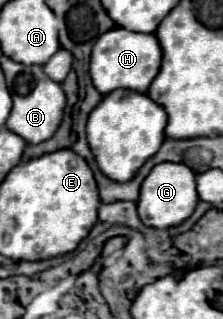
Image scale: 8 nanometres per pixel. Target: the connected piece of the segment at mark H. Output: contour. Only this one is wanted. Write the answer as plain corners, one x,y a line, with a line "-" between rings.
111,28
97,38
91,54
91,80
101,94
109,94
113,88
129,88
135,92
147,92
153,76
157,76
161,66
161,46
155,34
129,32
125,28

